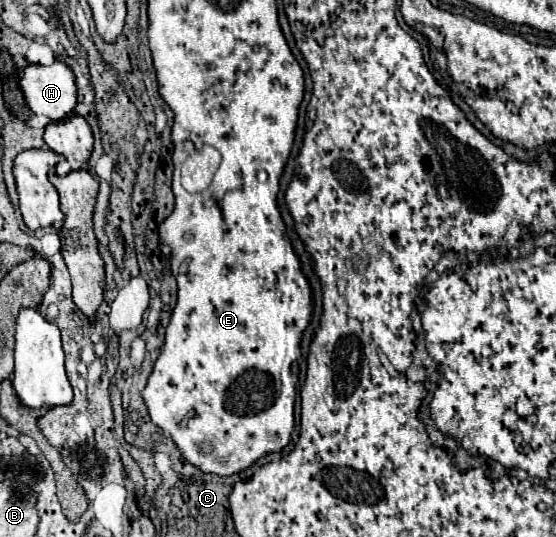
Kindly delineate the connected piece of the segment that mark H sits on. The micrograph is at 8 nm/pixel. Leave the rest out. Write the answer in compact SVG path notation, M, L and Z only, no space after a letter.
M54 61L52 65L28 65L20 75L20 91L34 115L60 121L76 107L76 85L72 71Z

